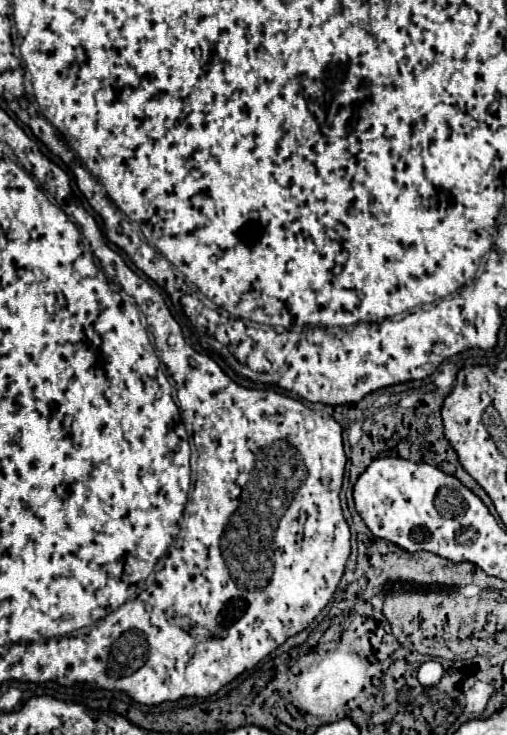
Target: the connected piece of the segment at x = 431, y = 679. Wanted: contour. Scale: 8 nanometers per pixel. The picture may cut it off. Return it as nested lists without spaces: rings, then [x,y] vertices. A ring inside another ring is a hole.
[[[428,660],[428,662],[424,662],[424,664],[420,666],[420,670],[418,670],[418,682],[420,682],[424,688],[432,688],[432,686],[436,686],[436,684],[440,682],[442,674],[444,674],[442,664],[436,662],[436,660]]]

